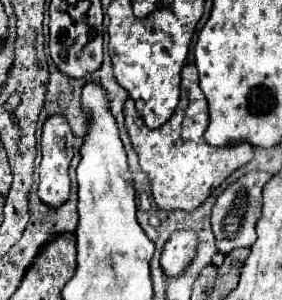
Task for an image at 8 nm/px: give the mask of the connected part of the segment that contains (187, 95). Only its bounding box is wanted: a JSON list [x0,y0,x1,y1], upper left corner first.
[124,64,254,210]

